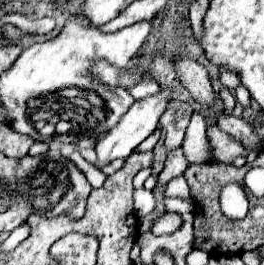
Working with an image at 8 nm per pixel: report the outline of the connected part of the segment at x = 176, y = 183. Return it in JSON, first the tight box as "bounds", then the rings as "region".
{"bounds":[165,176,195,202],"region":[[[177,176],[177,178],[173,178],[173,180],[167,184],[165,196],[195,202],[195,200],[193,200],[193,196],[191,196],[191,192],[189,192],[189,186],[187,186],[187,182],[185,182],[185,178],[183,178],[183,176]]]}

